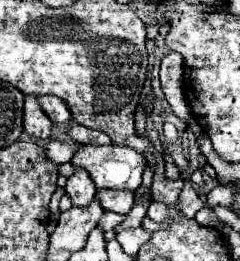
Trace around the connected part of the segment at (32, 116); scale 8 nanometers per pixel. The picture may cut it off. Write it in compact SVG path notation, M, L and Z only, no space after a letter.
M25 96L25 118L23 118L25 132L33 138L49 138L51 126L53 122L41 110L39 100L35 96Z

